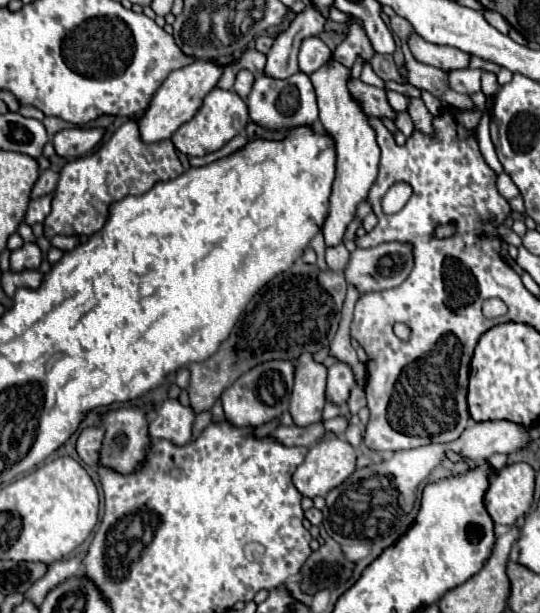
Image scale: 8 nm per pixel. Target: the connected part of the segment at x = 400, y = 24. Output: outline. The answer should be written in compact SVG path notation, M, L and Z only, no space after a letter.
M391 16L391 30L399 38L407 38L407 36L413 34L413 26L405 18L401 18L401 16Z

